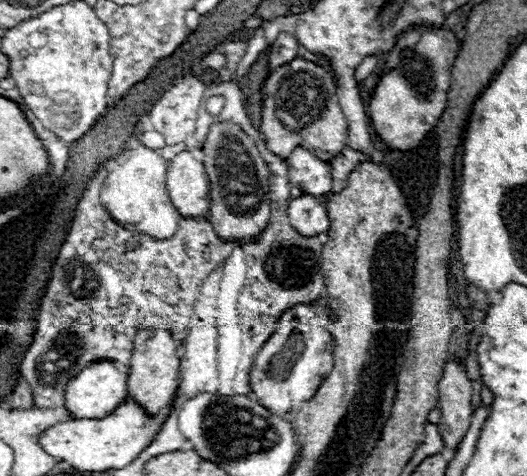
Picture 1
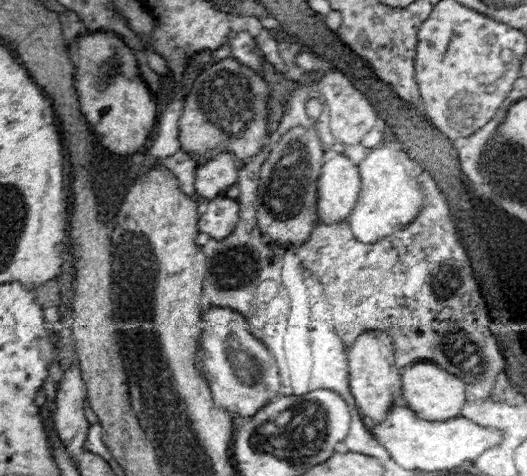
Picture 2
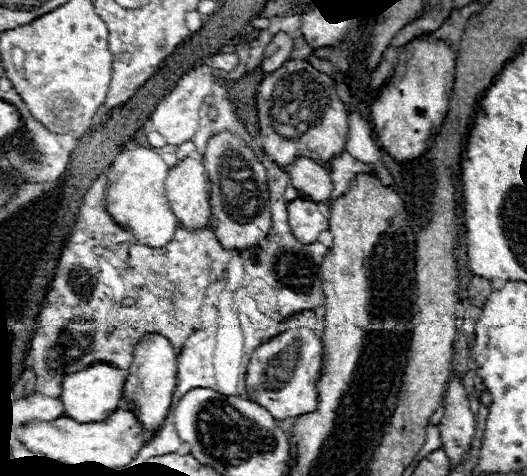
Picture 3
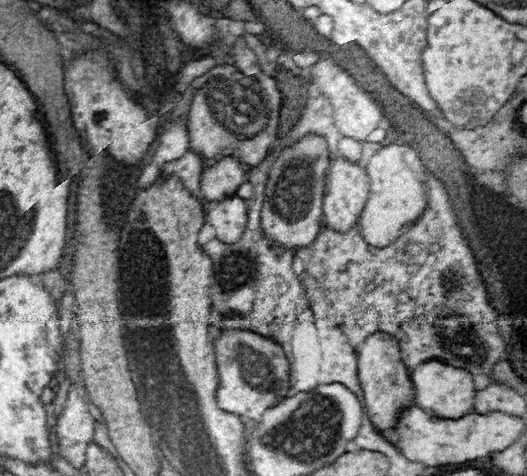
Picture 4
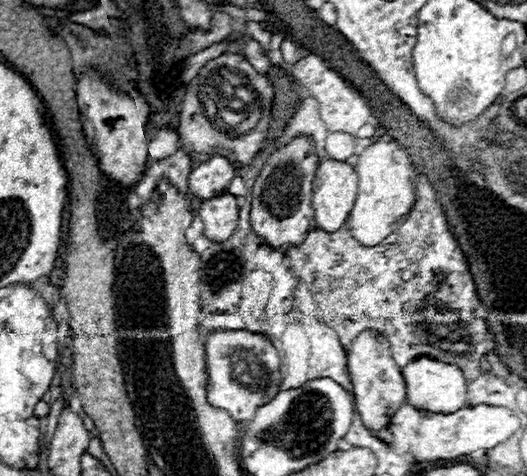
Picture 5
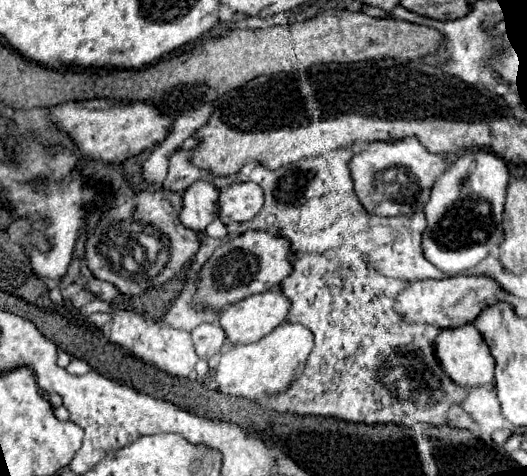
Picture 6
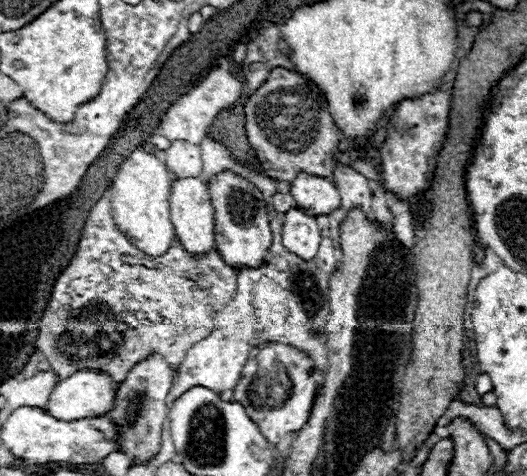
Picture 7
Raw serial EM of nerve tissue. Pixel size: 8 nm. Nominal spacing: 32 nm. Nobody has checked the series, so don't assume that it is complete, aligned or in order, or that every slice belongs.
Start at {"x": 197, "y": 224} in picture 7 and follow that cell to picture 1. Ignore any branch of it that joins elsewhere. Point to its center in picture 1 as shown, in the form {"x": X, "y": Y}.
{"x": 186, "y": 184}

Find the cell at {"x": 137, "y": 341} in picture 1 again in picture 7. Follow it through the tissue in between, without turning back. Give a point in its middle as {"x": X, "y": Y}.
{"x": 140, "y": 406}

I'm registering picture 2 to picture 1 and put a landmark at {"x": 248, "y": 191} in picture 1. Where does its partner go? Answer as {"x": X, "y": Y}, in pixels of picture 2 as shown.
{"x": 278, "y": 191}

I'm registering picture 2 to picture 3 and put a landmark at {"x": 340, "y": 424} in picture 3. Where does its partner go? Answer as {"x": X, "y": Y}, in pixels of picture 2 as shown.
{"x": 186, "y": 424}

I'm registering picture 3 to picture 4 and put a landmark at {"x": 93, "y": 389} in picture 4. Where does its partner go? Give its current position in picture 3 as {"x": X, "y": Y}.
{"x": 440, "y": 393}

